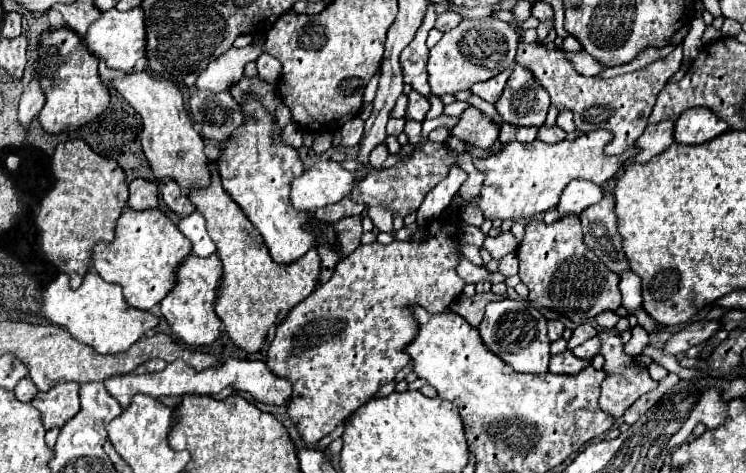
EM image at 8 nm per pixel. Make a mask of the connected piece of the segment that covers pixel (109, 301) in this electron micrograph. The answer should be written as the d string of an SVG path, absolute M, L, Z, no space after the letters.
M89 271L79 289L71 289L69 277L59 273L43 291L41 291L41 315L55 325L65 327L75 339L95 347L99 353L119 353L127 351L145 331L153 329L159 323L159 317L151 311L141 311L129 307L123 299L121 287L115 283L103 281L97 273Z

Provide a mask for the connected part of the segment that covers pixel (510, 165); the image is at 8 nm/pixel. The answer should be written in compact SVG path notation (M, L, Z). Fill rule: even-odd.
M591 131L583 137L577 137L573 141L563 139L561 143L549 145L543 141L533 143L503 143L497 153L489 157L475 157L475 167L485 173L485 181L481 187L481 195L471 201L473 207L483 211L485 219L529 219L541 211L557 207L557 201L563 193L563 189L573 179L585 179L595 185L603 185L607 179L617 175L621 171L621 163L627 161L637 153L635 147L627 149L625 153L617 157L607 157L603 153L603 145L609 143L611 133L607 131Z

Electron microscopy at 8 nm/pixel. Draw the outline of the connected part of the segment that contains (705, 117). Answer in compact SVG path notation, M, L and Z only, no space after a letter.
M691 107L683 111L675 121L675 141L687 145L699 145L729 131L729 125L705 107Z

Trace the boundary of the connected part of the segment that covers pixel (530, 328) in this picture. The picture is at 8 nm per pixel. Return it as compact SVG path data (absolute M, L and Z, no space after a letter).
M495 301L487 305L485 319L479 325L479 335L489 351L499 355L507 365L519 373L547 373L549 371L549 337L547 319L531 301Z

